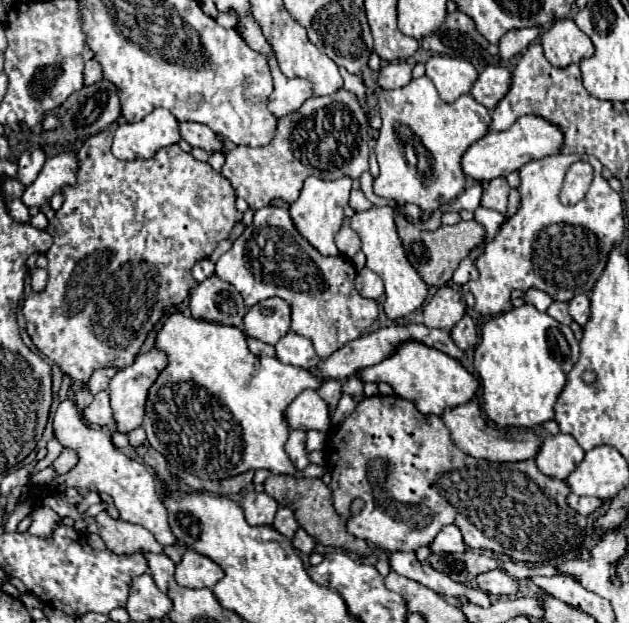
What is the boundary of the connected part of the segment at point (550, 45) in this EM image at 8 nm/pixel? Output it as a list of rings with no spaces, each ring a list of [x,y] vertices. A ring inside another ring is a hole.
[[[573,19],[555,21],[541,37],[545,57],[555,67],[565,67],[569,63],[579,63],[591,57],[595,47],[591,39],[575,25]]]

